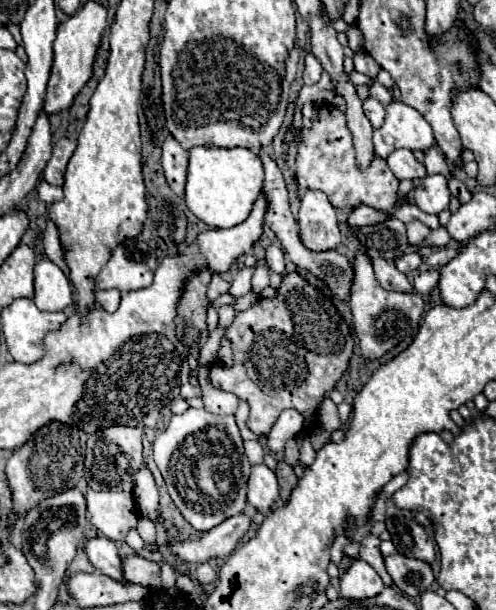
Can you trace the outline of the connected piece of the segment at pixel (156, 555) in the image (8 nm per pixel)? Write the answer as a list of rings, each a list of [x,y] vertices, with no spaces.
[[[129,530],[129,534],[125,536],[125,542],[137,552],[137,554],[141,554],[143,558],[147,558],[147,560],[155,560],[155,562],[161,562],[161,552],[151,552],[151,550],[147,550],[145,548],[145,542],[143,542],[143,538],[137,534],[137,530]]]

